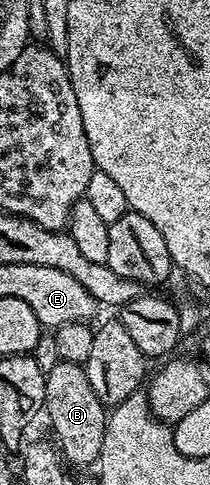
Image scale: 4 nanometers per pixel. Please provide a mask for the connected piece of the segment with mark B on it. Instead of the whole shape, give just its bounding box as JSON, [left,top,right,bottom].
[44,359,109,468]

